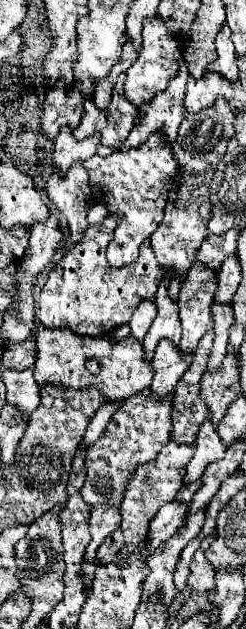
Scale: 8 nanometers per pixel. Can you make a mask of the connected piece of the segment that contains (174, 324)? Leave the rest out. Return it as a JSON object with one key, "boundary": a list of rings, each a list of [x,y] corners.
{"boundary":[[[173,270],[165,274],[165,280],[161,282],[157,294],[155,294],[155,304],[157,304],[157,318],[149,330],[149,334],[143,340],[145,356],[153,358],[153,350],[161,338],[169,338],[173,342],[181,340],[181,320],[179,320],[179,308],[177,302],[167,294],[169,280],[173,278]]]}

